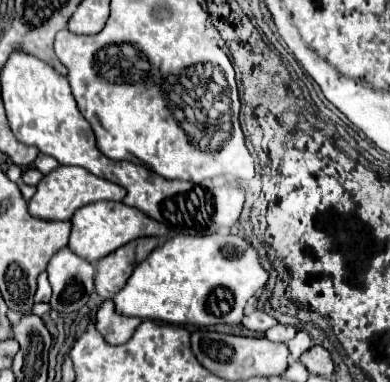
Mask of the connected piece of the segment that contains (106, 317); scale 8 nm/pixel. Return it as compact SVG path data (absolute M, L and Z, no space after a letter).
M105 300L97 312L97 330L101 332L101 336L109 342L109 344L125 344L135 328L141 324L139 318L127 318L127 316L119 316L115 310L113 310L113 302L111 300Z

